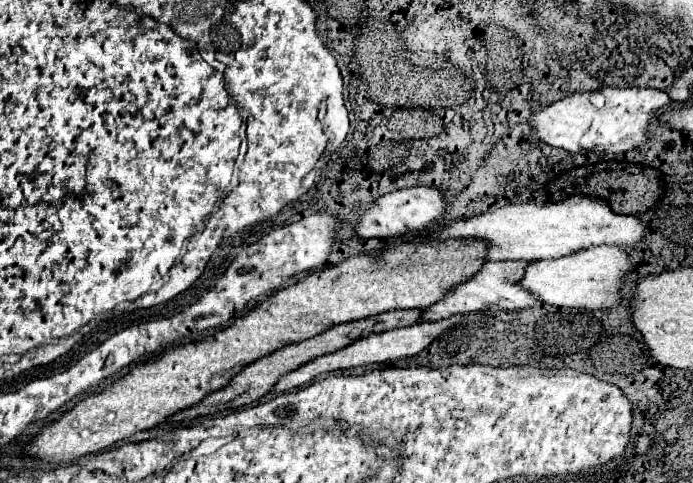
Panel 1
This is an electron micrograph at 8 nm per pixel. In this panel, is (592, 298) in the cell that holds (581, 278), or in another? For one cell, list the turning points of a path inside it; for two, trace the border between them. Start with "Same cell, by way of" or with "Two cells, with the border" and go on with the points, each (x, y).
Same cell, by way of (585, 288)

